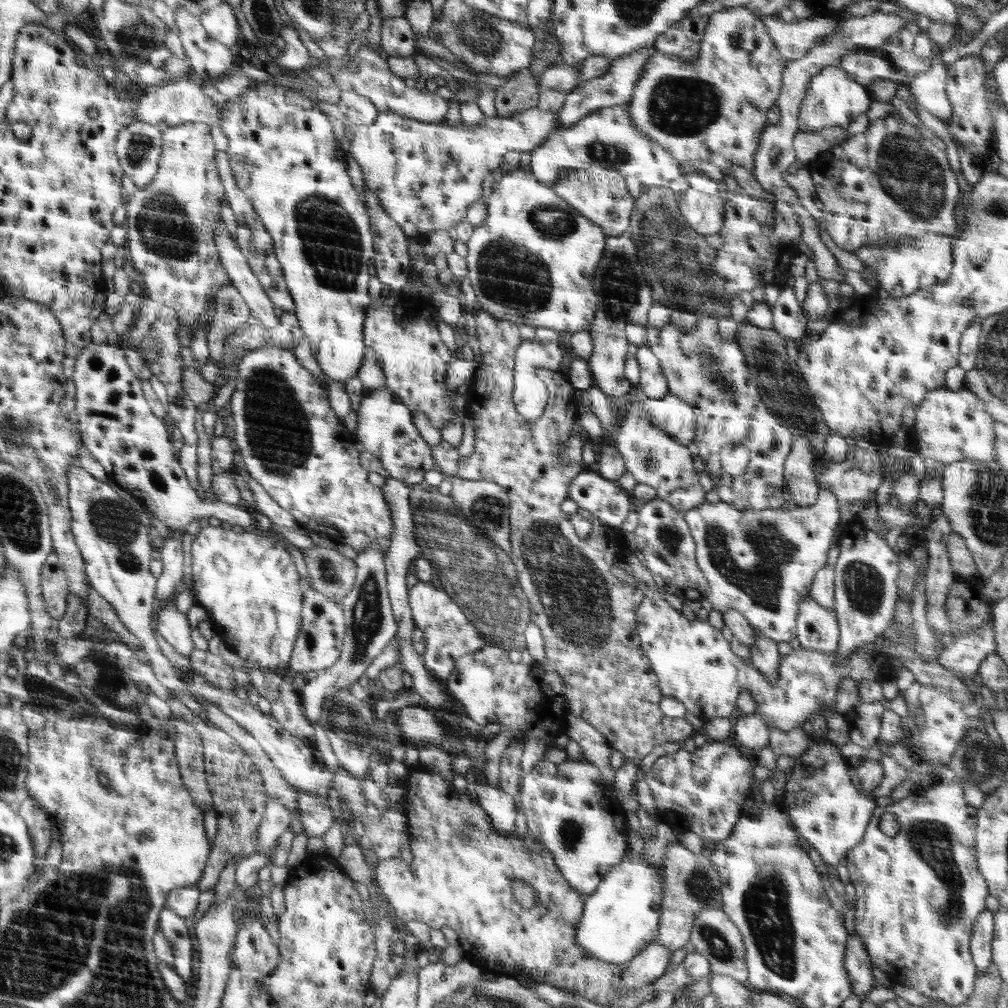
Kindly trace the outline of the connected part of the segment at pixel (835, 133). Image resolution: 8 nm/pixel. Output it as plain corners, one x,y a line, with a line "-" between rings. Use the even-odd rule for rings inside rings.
831,126
818,132
796,131
793,136
796,159
805,167
815,162
835,145
840,145
848,138
847,128

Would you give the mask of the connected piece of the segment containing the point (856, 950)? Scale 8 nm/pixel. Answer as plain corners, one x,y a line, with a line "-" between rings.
857,935
847,936
843,965
851,980
852,996
858,996
863,1004
876,981
872,974
871,958
864,942

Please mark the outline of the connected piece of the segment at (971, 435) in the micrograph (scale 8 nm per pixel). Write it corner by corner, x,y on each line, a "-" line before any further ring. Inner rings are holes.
965,385
958,391
946,386
927,392
924,400
914,408
915,426
911,429
920,458
932,458
944,465
973,458
994,465
993,418
985,411
985,404

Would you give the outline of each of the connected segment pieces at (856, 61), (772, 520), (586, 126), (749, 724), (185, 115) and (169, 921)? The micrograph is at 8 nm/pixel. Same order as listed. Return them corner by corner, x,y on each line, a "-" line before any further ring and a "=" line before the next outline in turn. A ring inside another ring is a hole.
856,49
843,56
839,66
845,74
865,86
877,78
889,78
894,82
902,82
906,85
911,79
904,69
897,67
888,58
875,53
865,54
=
821,490
817,501
809,507
788,509
764,509
761,511
740,511
731,504
702,503
685,513
695,542
695,559
698,568
708,581
708,594
705,598
720,614
727,610
737,610
747,618
750,627
760,635
774,642
796,637
796,617
799,615
799,602
810,594
816,572
827,564
828,550
834,538
834,530
840,527
840,507
831,490
=
624,105
601,108
569,127
552,132
541,146
534,148
530,154
531,173
539,182
550,188
558,182
555,175
565,170
613,170
622,177
637,178
644,187
654,188
667,186
683,176
679,163
666,149
633,125
631,114
=
756,711
737,718
732,734
742,746
747,746
752,750
769,744
769,728
=
186,76
178,78
178,82
172,82
172,84
152,85
152,88
148,88
146,94
140,96
138,100
138,110
136,110
134,120
154,124
161,132
164,132
167,128
188,121
219,124
220,117
220,105
203,93
200,81
193,76
=
165,908
160,916
158,931
161,932
170,942
174,959
173,969
185,980
189,990
193,989
190,982
192,978
192,940
190,932
186,928
186,919
180,917
173,910

